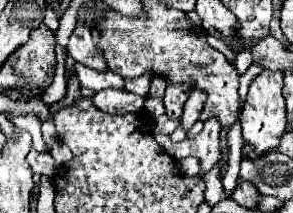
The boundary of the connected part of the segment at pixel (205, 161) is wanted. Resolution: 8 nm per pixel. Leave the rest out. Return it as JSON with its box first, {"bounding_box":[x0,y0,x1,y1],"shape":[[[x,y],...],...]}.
{"bounding_box":[155,117,220,175],"shape":[[[210,117],[204,121],[204,129],[196,137],[186,137],[182,143],[172,143],[169,135],[155,135],[157,143],[167,154],[176,160],[184,159],[188,155],[194,155],[200,159],[200,175],[210,171],[216,161],[220,159],[220,125],[218,117]]]}

